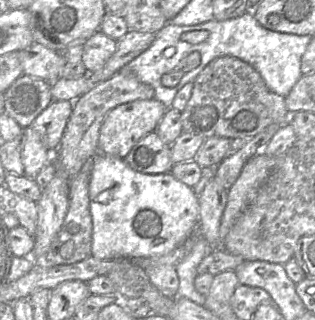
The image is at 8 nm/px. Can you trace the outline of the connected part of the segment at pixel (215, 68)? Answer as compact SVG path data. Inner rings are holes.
M231 55L212 60L193 81L191 96L181 111L182 132L202 137L253 137L271 124L285 124L291 116L285 97L268 89L247 62Z

